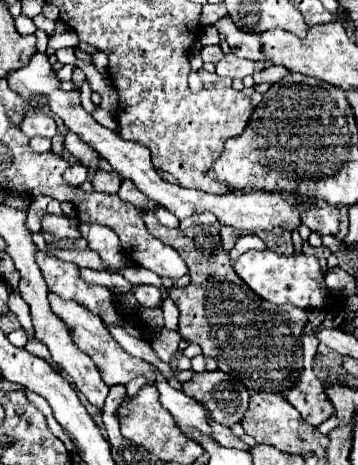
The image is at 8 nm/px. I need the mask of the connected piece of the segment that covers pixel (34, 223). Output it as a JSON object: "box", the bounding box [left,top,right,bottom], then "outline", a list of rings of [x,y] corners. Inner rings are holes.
{"box":[26,195,64,233],"outline":[[[40,195],[32,197],[32,205],[30,205],[30,209],[28,209],[28,219],[26,219],[26,221],[28,221],[26,227],[30,227],[32,233],[40,231],[40,219],[42,219],[44,213],[64,216],[58,201],[50,199],[50,197],[40,197]]]}

